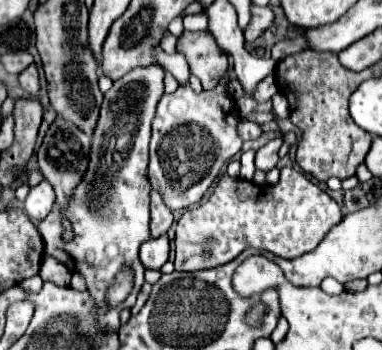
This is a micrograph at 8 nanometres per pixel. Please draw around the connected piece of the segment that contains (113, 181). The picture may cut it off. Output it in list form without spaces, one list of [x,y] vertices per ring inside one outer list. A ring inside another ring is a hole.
[[[163,66],[135,68],[123,78],[113,82],[113,88],[105,94],[101,116],[93,132],[91,160],[83,182],[75,188],[73,200],[65,212],[71,222],[73,240],[63,240],[63,224],[59,212],[51,212],[41,224],[39,234],[45,244],[45,252],[55,256],[71,272],[79,272],[87,280],[87,288],[97,304],[97,316],[101,326],[119,328],[119,312],[132,308],[143,286],[145,268],[139,258],[139,246],[151,236],[149,234],[149,190],[147,162],[149,162],[149,140],[151,120],[155,106],[163,96]],[[123,268],[133,272],[133,288],[128,297],[115,308],[103,306],[107,302],[107,290],[116,274]]]

